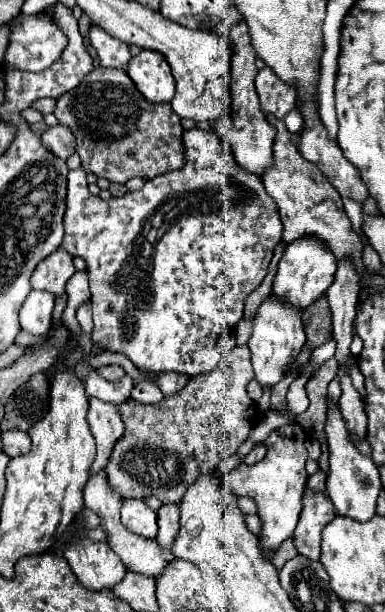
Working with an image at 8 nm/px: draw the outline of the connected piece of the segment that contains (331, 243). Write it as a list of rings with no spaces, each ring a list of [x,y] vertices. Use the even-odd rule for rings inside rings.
[[[284,126],[278,128],[274,140],[274,166],[266,170],[262,182],[266,192],[274,198],[278,206],[278,214],[282,220],[282,244],[290,244],[300,238],[318,238],[330,248],[338,262],[350,260],[358,274],[364,274],[368,268],[362,262],[364,242],[354,232],[350,218],[344,212],[342,198],[336,188],[328,182],[328,178],[316,168],[316,164],[302,158],[298,152],[298,134],[290,134]]]

